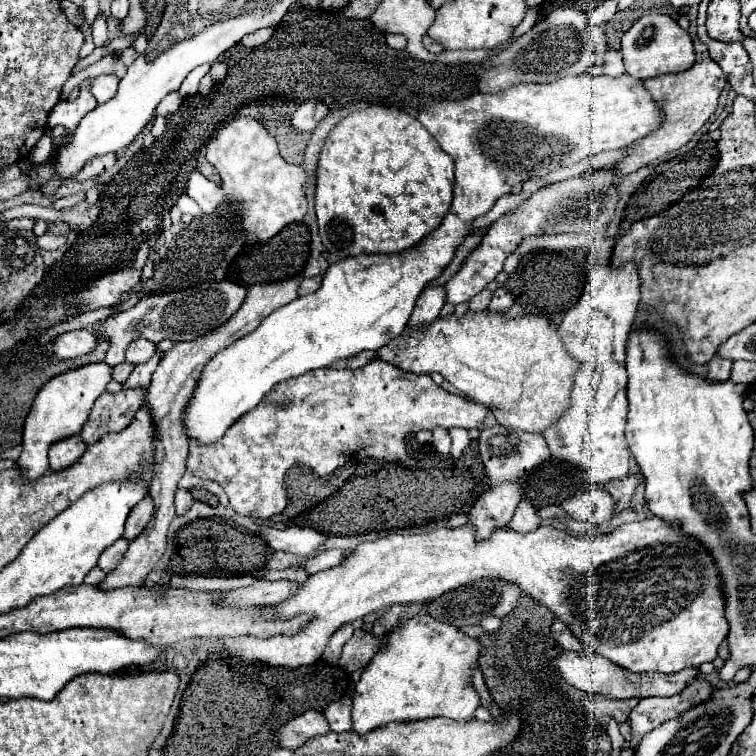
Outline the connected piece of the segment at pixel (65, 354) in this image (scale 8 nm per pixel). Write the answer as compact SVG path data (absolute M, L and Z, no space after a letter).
M76 330L56 336L52 342L52 352L58 354L58 358L78 358L86 352L92 352L96 344L96 336L90 330Z

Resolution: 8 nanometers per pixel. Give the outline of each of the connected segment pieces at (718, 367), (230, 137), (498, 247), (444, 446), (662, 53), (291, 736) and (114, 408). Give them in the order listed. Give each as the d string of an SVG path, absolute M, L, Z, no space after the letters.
M714 356L710 362L710 372L708 378L710 380L728 380L730 378L730 370L732 370L732 360L722 358L722 356Z
M234 118L228 122L210 142L208 142L208 158L216 170L226 170L228 188L220 188L202 176L198 170L190 172L186 194L194 198L200 208L210 214L218 206L222 206L228 198L242 202L244 210L244 232L254 232L258 240L266 242L276 236L290 222L298 222L306 216L306 196L304 184L308 180L306 172L299 165L288 164L282 160L278 152L276 140L262 128L262 124L254 118Z
M604 168L538 188L534 194L530 194L530 198L522 202L522 206L518 206L512 212L506 212L486 228L486 234L482 236L480 244L462 262L462 268L446 282L448 302L450 304L468 302L472 296L482 292L486 284L492 282L496 274L502 270L504 260L522 244L526 236L584 232L590 234L596 242L610 242L612 246L612 238L606 238L604 234L614 218L614 210L618 204L618 192L616 192L618 184L620 180L612 174L612 170Z
M438 426L438 428L434 428L432 432L434 432L432 444L436 446L436 450L438 450L440 454L448 454L448 452L450 452L450 434L448 434L448 430Z
M660 12L644 14L630 26L630 30L622 36L622 54L626 72L640 80L670 72L682 72L694 64L694 48L688 32L682 30L670 16Z
M304 712L300 716L296 716L294 720L286 722L284 726L280 726L276 730L276 742L282 748L290 748L296 750L300 746L304 746L310 738L318 736L318 734L326 734L330 728L326 724L324 714L320 712Z
M122 388L120 392L104 392L84 424L80 436L86 444L96 444L104 434L122 432L130 426L134 412L142 410L146 404L146 390L144 388Z

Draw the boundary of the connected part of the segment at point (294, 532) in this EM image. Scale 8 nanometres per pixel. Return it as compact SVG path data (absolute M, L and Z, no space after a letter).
M270 526L260 528L260 534L268 540L270 548L274 550L284 550L292 552L298 556L312 556L316 550L322 548L326 542L326 534L314 530L314 528L286 528L286 530L276 530Z

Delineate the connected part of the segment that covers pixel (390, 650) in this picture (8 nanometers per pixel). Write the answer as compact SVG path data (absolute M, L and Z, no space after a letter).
M418 614L390 632L386 648L364 668L352 704L352 730L368 734L390 722L416 722L434 716L470 720L480 706L472 688L472 668L480 658L480 642L450 624Z

